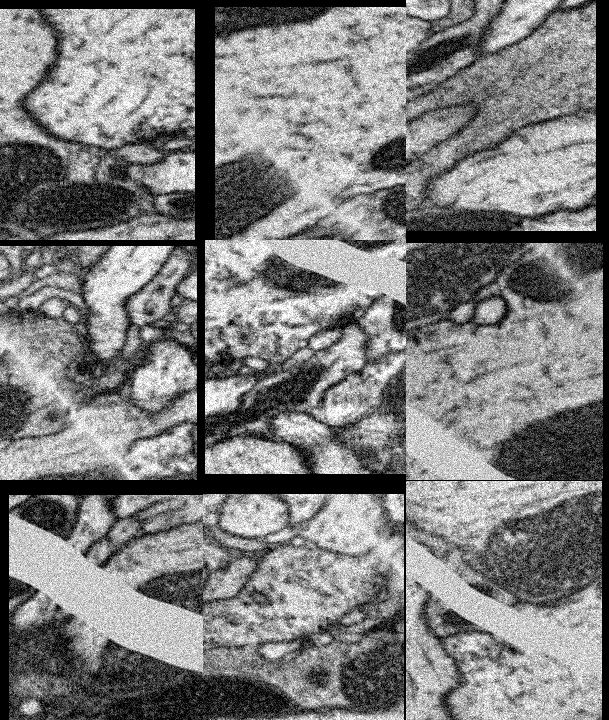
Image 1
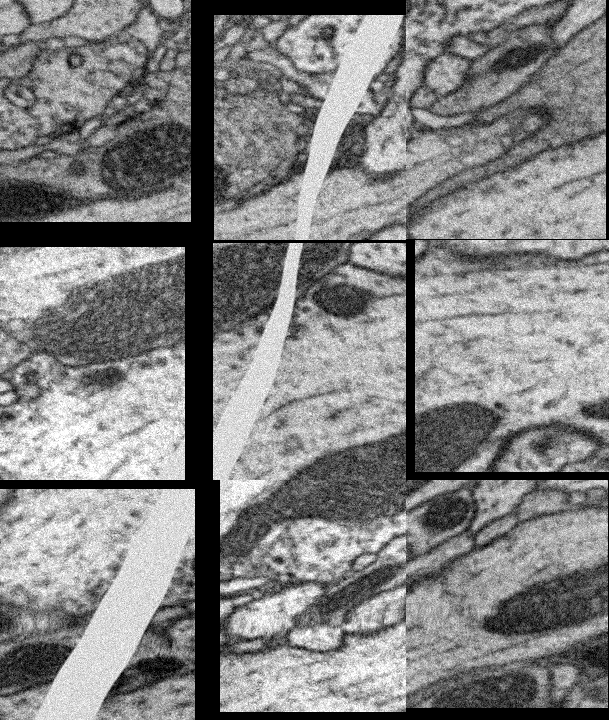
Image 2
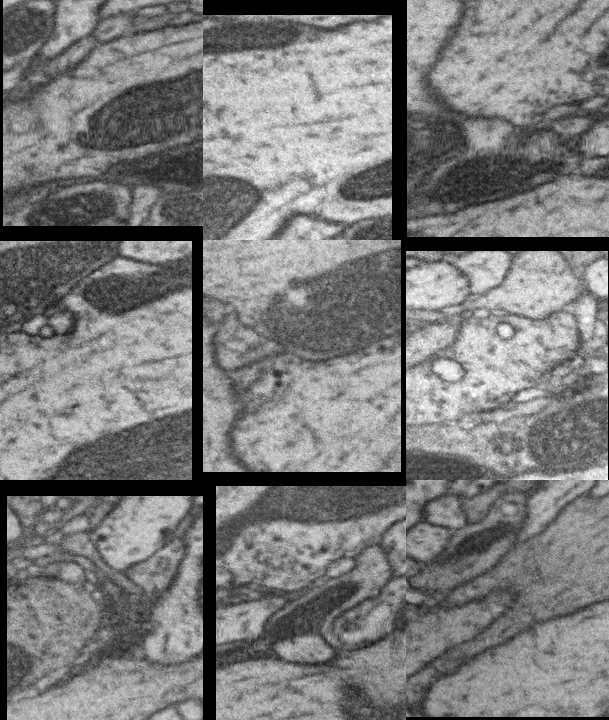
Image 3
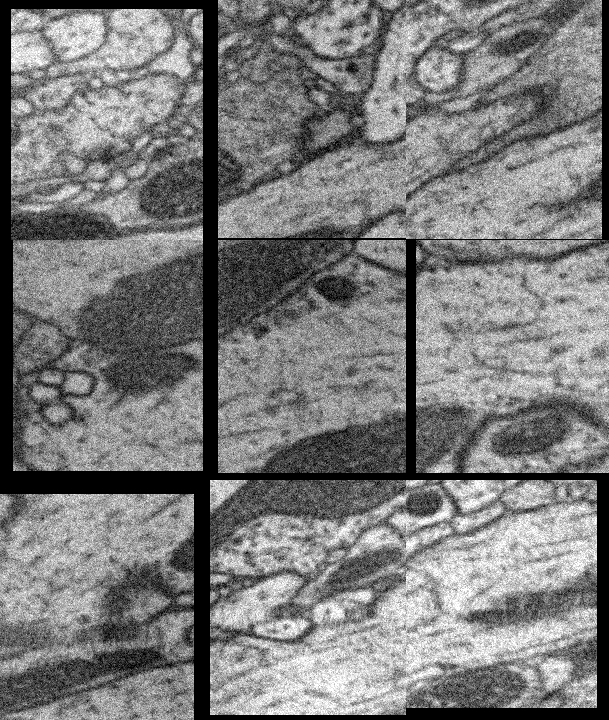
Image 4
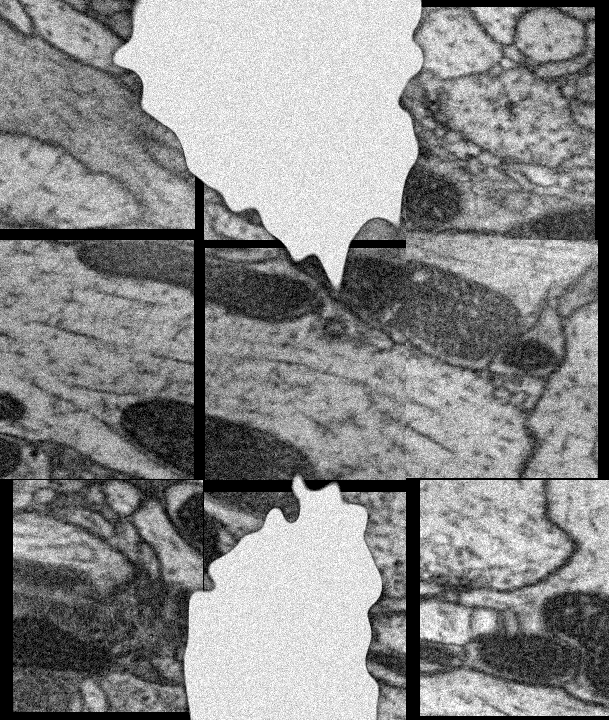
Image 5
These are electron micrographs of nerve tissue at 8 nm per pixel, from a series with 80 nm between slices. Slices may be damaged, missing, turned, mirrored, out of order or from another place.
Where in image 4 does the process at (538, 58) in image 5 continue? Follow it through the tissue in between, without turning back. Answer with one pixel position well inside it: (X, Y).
(26, 52)

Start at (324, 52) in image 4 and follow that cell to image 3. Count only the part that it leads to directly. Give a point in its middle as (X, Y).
(141, 526)

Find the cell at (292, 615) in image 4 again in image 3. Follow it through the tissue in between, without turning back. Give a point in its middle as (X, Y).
(306, 648)

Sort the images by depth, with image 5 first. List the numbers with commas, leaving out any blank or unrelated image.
5, 1, 3, 2, 4

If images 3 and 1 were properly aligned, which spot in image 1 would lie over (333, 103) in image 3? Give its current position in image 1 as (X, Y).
(361, 73)

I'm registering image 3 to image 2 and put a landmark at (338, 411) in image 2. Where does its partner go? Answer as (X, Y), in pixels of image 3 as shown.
(96, 402)

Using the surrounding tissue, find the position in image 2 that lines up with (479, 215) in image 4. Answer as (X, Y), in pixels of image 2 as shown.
(497, 222)

